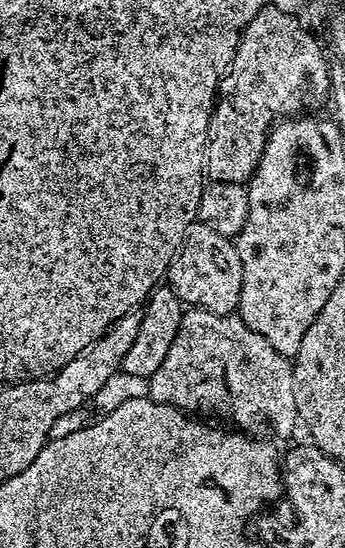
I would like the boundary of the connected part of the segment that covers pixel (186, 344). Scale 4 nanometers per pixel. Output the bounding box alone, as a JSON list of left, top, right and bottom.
[149,308,299,437]

